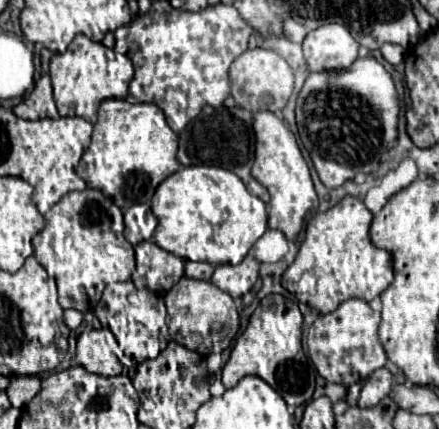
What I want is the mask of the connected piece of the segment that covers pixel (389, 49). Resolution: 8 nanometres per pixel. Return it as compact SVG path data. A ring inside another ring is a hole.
M385 44L385 46L381 48L381 54L383 54L383 58L385 58L389 64L399 66L399 64L403 62L405 50L403 50L401 46L397 46L397 44Z

